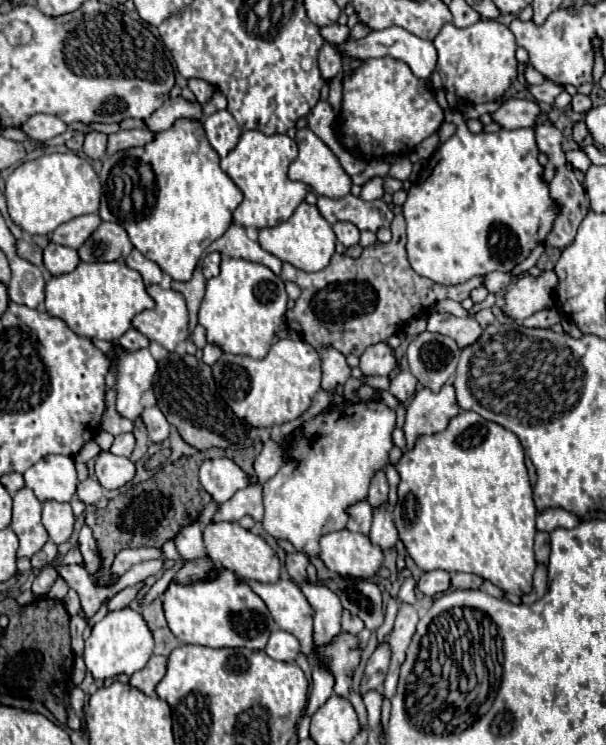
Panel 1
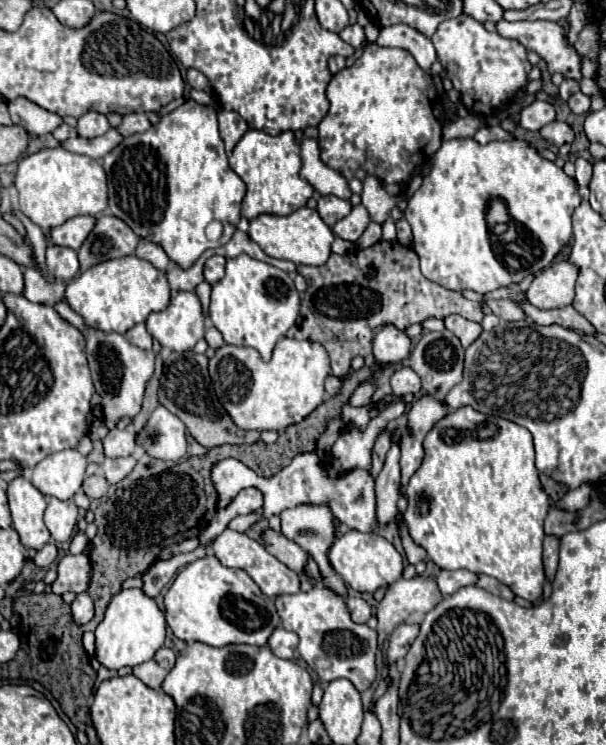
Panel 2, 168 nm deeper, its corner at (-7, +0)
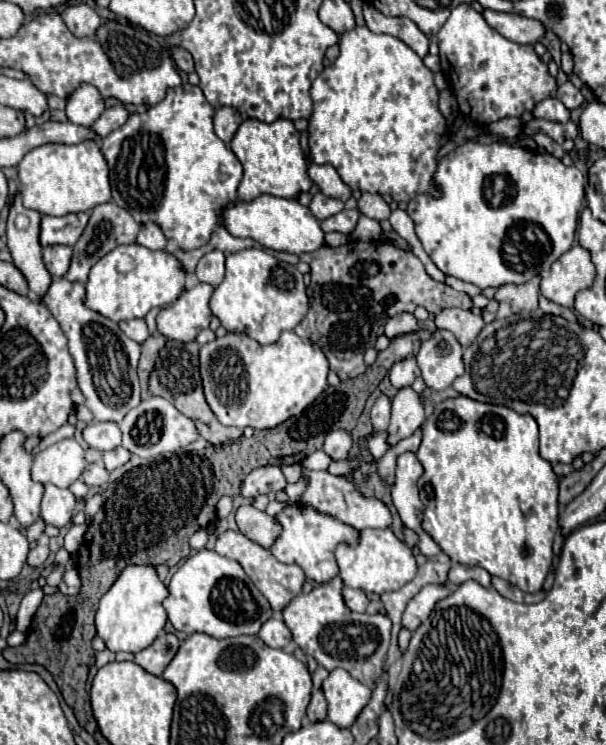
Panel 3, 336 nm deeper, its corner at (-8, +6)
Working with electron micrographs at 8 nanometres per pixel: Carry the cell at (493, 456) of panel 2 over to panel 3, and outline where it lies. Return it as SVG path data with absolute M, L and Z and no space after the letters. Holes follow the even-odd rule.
M454 397L448 399L440 405L434 407L434 413L426 419L426 423L422 425L422 443L418 449L418 459L424 467L424 473L418 481L418 489L420 489L420 499L424 505L424 519L422 519L422 529L440 545L440 549L456 563L462 565L478 565L484 567L490 575L496 575L500 579L506 579L508 583L516 585L518 589L526 591L526 593L538 593L542 589L544 579L548 577L550 565L552 565L552 541L554 535L558 531L556 525L556 515L558 515L558 477L552 471L552 465L548 461L544 461L538 455L538 425L534 421L534 417L530 415L518 415L516 411L504 407L504 405L488 405L488 403L478 403L472 401L470 397Z

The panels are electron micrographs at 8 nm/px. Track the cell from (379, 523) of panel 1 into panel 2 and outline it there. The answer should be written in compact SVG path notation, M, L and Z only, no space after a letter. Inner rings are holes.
M391 441L391 449L385 457L381 473L375 477L375 495L377 495L377 521L381 525L389 523L397 515L397 493L399 487L399 443Z

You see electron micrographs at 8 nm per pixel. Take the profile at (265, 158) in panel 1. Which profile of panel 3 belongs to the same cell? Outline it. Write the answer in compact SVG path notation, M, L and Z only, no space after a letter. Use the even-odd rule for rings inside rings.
M246 119L238 127L230 147L244 167L244 179L238 187L240 201L254 201L258 195L296 199L300 193L304 193L312 187L312 181L306 173L306 159L300 149L298 137L300 135L298 135L294 123L288 119L278 119L274 123Z

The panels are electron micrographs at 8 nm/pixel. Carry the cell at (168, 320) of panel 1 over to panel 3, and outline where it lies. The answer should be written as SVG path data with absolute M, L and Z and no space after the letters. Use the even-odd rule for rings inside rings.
M198 283L186 293L182 293L172 305L164 307L158 317L156 325L158 331L174 341L194 341L196 335L210 325L212 313L208 307L210 295L214 287L206 283Z

